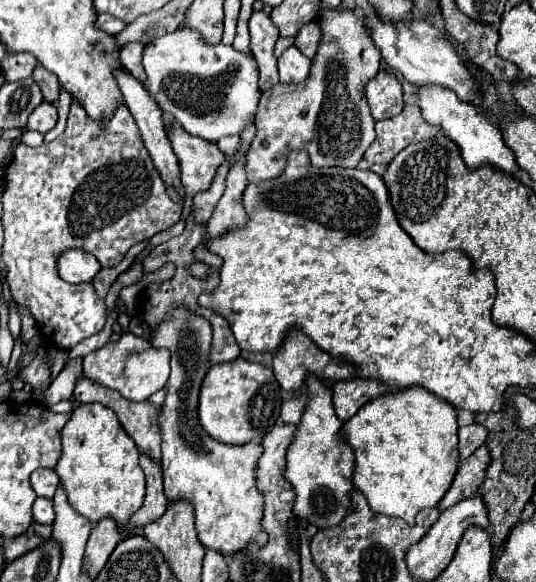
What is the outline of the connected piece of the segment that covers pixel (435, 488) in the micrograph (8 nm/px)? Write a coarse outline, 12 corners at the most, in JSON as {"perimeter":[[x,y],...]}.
{"perimeter":[[423,386],[343,424],[355,488],[413,524],[459,464],[455,408]]}

